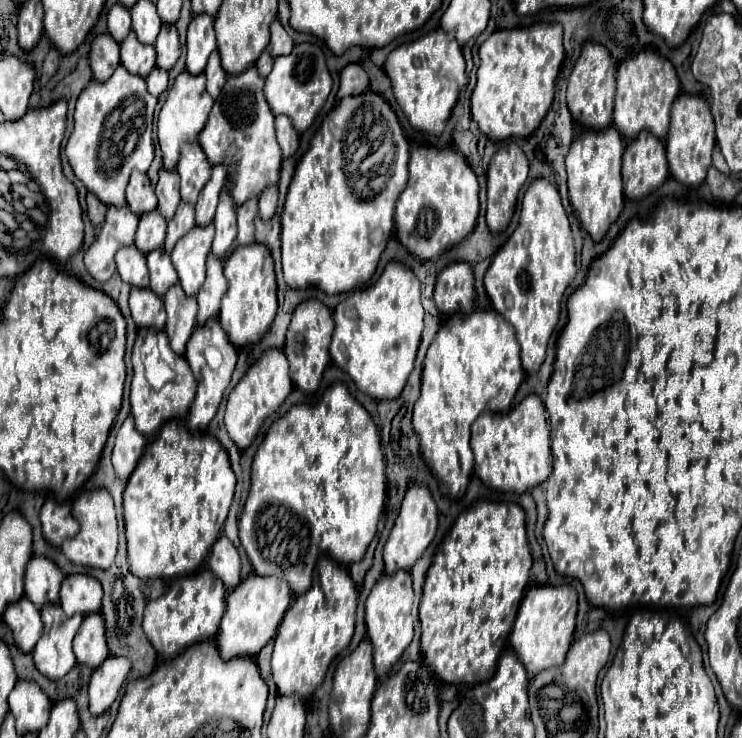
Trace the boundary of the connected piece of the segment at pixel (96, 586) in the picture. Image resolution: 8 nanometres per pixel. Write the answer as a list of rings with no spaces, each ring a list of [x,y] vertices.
[[[71,574],[61,586],[61,608],[65,614],[89,614],[101,608],[101,584],[87,574]]]

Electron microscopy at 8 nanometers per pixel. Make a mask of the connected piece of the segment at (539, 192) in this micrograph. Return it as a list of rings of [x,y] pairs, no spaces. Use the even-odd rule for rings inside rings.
[[[537,178],[531,182],[523,196],[523,206],[521,206],[521,216],[519,216],[519,226],[515,232],[509,236],[509,240],[493,254],[491,266],[485,274],[485,290],[489,294],[489,300],[493,308],[515,328],[517,332],[517,342],[521,346],[521,360],[525,372],[537,372],[545,360],[545,350],[549,336],[559,322],[559,304],[563,298],[565,288],[573,282],[575,278],[575,244],[573,244],[573,234],[571,226],[565,214],[565,208],[561,204],[557,188],[547,180],[547,178]]]

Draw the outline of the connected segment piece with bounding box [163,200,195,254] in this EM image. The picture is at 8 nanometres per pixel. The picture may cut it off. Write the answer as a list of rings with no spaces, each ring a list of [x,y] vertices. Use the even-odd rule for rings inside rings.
[[[179,202],[179,210],[175,210],[175,218],[169,220],[167,226],[167,238],[165,238],[165,246],[163,250],[167,250],[167,254],[171,254],[175,242],[185,236],[191,228],[195,226],[195,206],[191,206],[189,202]]]

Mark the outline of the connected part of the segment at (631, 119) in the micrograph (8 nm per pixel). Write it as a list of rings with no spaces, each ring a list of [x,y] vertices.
[[[641,50],[617,68],[617,98],[613,124],[625,140],[633,140],[635,134],[639,134],[641,130],[649,130],[663,140],[669,128],[669,110],[673,100],[679,96],[679,90],[679,78],[673,64],[653,50]]]

